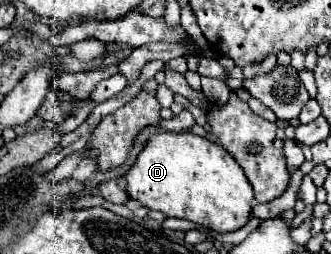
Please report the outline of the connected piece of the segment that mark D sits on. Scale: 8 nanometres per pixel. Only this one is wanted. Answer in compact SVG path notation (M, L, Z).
M191 132L153 134L125 174L125 182L129 198L139 200L145 208L201 224L215 232L241 228L253 208L253 188L233 156L219 142Z

